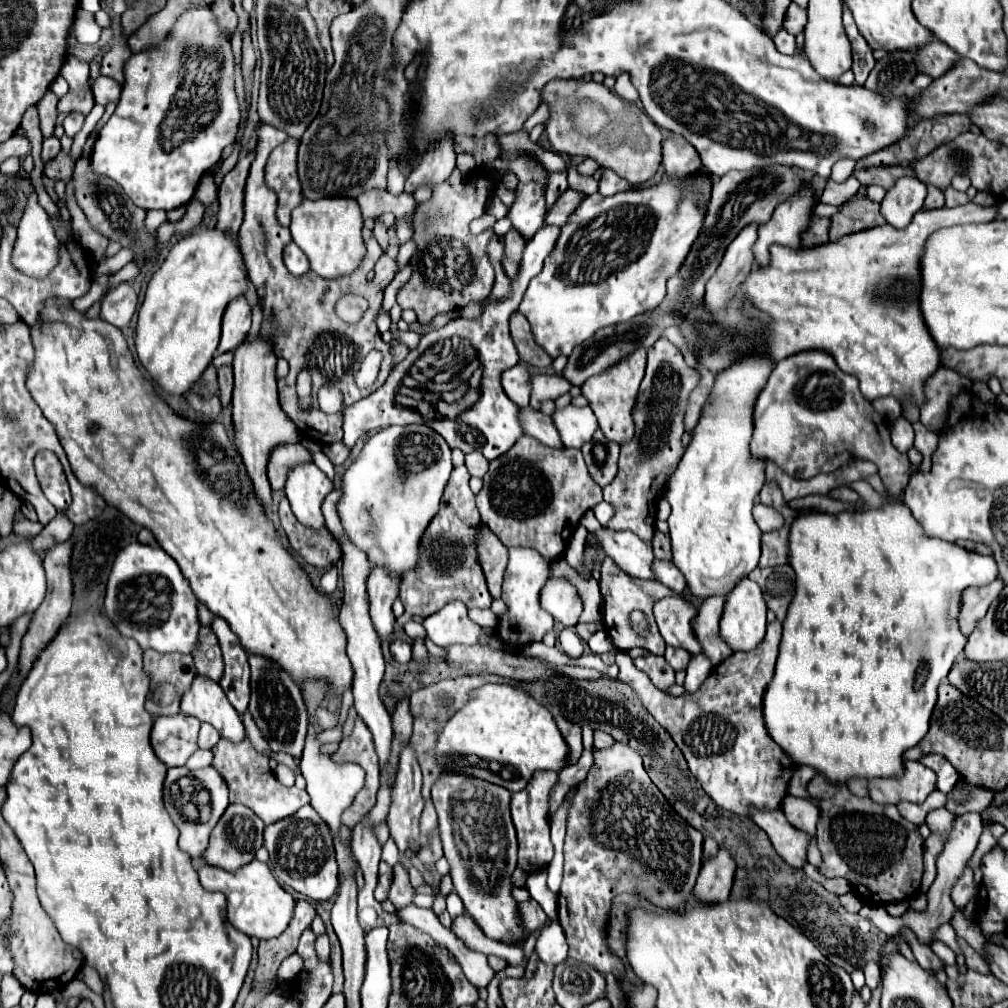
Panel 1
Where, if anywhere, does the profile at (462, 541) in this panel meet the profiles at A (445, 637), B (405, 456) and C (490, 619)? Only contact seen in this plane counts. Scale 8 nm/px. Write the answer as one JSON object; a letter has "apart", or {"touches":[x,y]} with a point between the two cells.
{"A":{"touches":[446,604]},"B":{"touches":[428,524]},"C":{"touches":[479,608]}}

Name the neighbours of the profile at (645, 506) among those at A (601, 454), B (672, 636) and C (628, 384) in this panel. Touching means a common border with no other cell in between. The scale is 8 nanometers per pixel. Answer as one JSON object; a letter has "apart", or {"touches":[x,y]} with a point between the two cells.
{"A":{"touches":[616,468]},"B":"apart","C":{"touches":[637,399]}}

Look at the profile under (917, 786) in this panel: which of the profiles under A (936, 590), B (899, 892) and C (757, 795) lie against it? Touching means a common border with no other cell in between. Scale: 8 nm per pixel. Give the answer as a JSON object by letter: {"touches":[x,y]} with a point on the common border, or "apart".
{"A":{"touches":[891,777]},"B":{"touches":[881,803]},"C":"apart"}

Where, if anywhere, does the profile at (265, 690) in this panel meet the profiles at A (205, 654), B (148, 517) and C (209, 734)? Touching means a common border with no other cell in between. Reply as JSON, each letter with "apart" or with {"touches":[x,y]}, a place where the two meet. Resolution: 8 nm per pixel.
{"A":"apart","B":{"touches":[279,666]},"C":"apart"}

